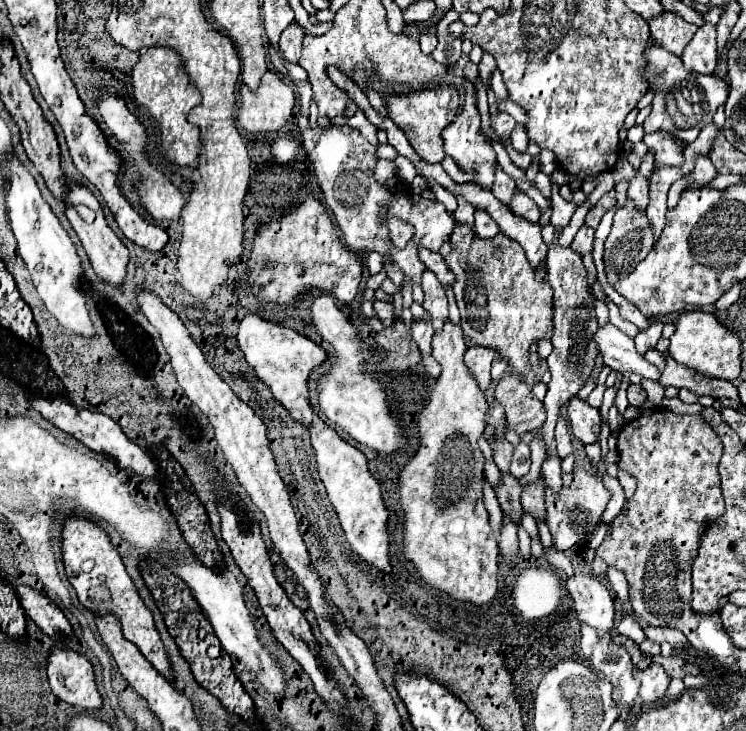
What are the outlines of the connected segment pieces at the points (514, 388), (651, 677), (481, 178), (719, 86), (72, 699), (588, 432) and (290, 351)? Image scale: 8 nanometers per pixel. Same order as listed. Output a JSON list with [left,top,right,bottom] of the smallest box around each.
[[495,372,545,434],[635,664,669,704],[443,84,497,190],[643,44,729,142],[47,648,103,710],[567,396,601,444],[237,314,327,410]]

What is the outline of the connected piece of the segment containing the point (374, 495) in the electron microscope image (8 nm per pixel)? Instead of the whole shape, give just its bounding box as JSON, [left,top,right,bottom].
[309,420,391,572]

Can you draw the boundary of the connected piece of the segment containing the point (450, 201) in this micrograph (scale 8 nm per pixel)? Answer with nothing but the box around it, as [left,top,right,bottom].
[426,178,457,213]

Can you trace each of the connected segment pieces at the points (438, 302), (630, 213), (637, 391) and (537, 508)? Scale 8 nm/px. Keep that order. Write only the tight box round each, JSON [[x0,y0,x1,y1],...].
[[421,270,449,332],[603,200,655,286],[627,384,645,406],[521,480,547,522]]

